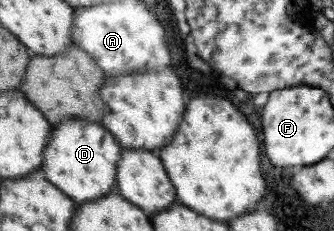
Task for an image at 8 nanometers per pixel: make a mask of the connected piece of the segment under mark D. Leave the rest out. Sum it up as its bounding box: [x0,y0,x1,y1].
[42,118,122,204]

